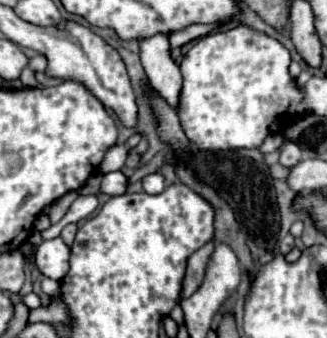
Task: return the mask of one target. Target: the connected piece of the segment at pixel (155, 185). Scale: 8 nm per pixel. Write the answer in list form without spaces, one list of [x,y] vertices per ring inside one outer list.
[[[151,173],[143,179],[143,191],[149,195],[159,195],[165,189],[165,179],[161,173]]]

